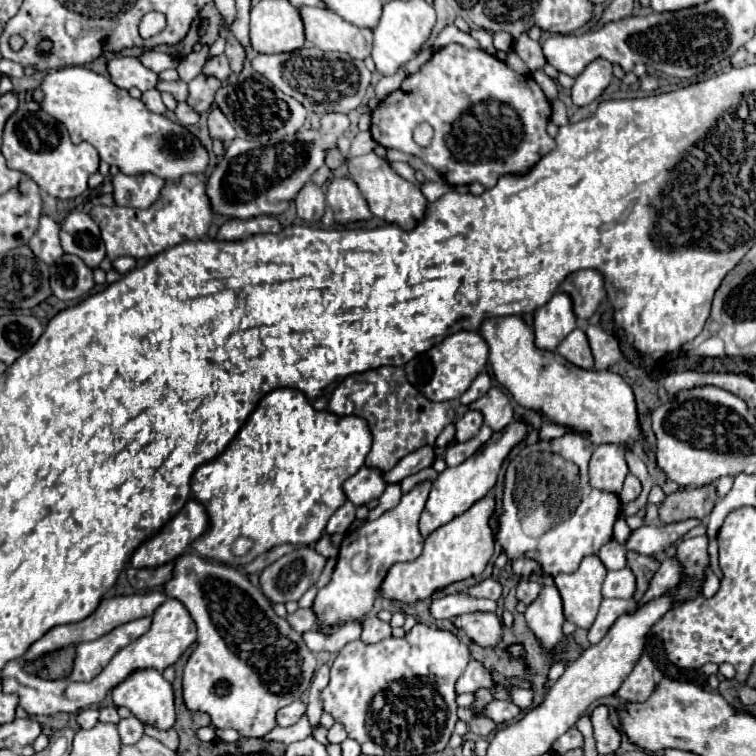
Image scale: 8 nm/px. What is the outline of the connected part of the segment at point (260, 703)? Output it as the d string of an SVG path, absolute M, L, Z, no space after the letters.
M184 554L176 560L174 576L166 582L164 592L170 598L180 600L198 626L196 650L190 654L182 678L186 706L192 712L206 712L216 728L234 728L240 736L262 738L276 726L276 712L294 700L300 700L312 682L316 658L306 648L302 636L294 632L284 618L276 616L264 594L248 576L232 566L204 560L198 554Z

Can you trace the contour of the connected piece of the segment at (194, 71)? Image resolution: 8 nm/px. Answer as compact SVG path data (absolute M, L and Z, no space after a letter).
M202 48L200 52L190 52L188 56L184 56L180 60L180 66L178 66L178 74L184 82L190 82L192 78L198 76L198 72L202 70L204 62L208 58L208 48Z

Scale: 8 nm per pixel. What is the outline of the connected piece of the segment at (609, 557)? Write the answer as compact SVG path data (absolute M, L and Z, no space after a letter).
M610 540L606 546L602 546L598 556L608 570L620 570L626 566L626 550L616 540Z

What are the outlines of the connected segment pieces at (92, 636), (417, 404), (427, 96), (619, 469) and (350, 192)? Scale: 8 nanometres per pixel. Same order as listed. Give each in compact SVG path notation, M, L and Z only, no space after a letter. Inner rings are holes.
M154 590L150 594L140 594L140 596L116 596L116 598L110 598L110 600L102 600L100 606L96 608L94 614L90 614L88 618L84 618L82 622L76 622L76 624L64 624L64 626L54 626L50 632L46 632L40 640L36 640L28 652L24 654L22 660L36 660L40 656L46 656L48 652L56 652L56 650L62 650L70 644L80 644L80 642L86 642L86 640L96 640L104 634L108 634L110 630L114 630L116 626L120 624L126 624L130 620L136 620L136 618L142 618L142 616L152 616L154 610L166 600L166 594L160 592L160 590Z
M382 366L362 374L346 376L332 392L328 410L338 416L356 414L368 420L374 442L366 456L366 466L380 468L382 472L388 472L400 458L418 450L420 446L434 444L444 426L456 418L450 402L432 402L424 398L424 394L420 394L406 380L404 370L396 366Z
M448 44L434 52L434 56L416 74L405 78L404 90L396 90L372 110L370 132L384 148L396 148L418 156L422 162L438 170L452 186L480 182L488 190L504 174L528 174L544 154L556 148L556 142L546 132L550 112L550 102L532 76L514 72L502 60L484 50L468 50L460 44ZM420 122L428 122L434 128L434 138L426 148L412 140L412 132Z
M616 444L594 446L588 474L590 474L592 488L620 494L622 482L628 474L628 466L626 466L622 448Z
M336 178L328 184L326 204L334 212L334 220L338 224L358 222L358 220L370 220L372 212L360 194L358 186L350 178Z

